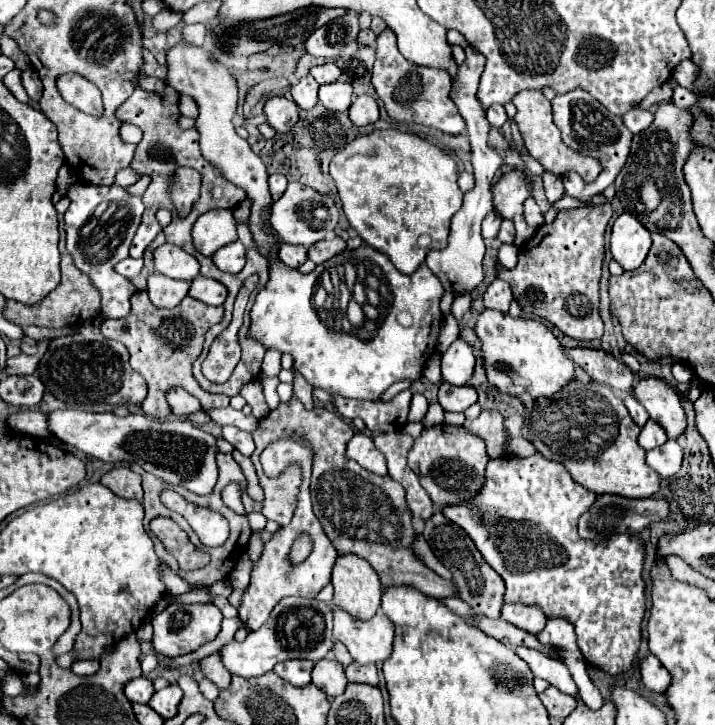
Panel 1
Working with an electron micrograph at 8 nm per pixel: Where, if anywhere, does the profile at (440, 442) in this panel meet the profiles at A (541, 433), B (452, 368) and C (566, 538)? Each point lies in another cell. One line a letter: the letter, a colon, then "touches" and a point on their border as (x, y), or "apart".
A: apart
B: apart
C: touches (475, 494)

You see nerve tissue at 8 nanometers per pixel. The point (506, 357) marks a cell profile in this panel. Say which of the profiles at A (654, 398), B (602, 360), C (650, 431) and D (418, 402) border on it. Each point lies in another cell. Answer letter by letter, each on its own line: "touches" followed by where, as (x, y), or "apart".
A: apart
B: touches (570, 358)
C: apart
D: apart

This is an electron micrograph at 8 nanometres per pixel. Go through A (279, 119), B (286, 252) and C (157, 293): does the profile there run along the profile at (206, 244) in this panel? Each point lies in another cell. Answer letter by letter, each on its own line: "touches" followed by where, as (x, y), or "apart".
A: apart
B: apart
C: apart

